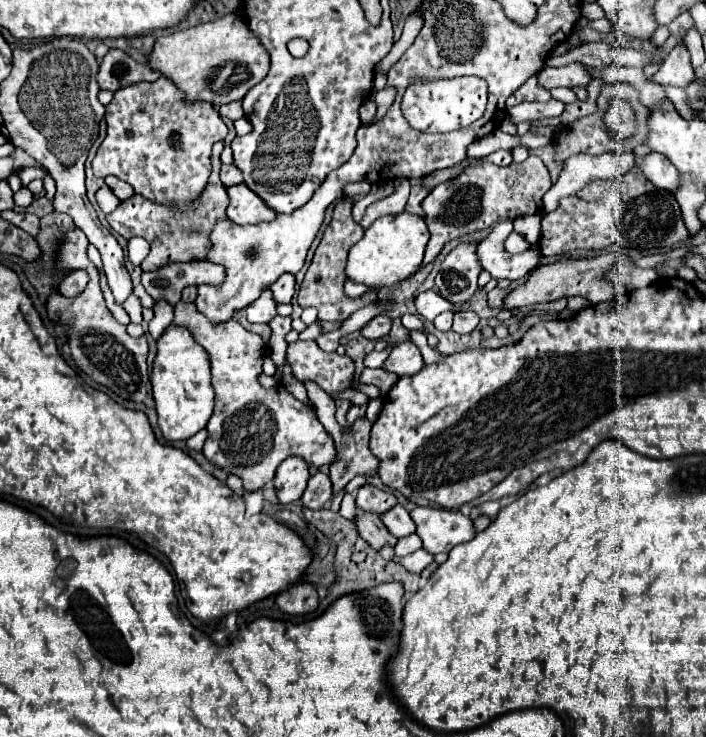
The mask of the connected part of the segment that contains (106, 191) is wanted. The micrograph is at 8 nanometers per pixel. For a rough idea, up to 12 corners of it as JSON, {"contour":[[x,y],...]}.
{"contour":[[111,188],[97,192],[97,204],[105,214],[119,206]]}

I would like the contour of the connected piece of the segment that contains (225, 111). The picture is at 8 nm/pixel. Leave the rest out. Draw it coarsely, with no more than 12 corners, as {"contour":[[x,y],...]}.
{"contour":[[241,102],[223,104],[219,114],[231,120],[243,118]]}

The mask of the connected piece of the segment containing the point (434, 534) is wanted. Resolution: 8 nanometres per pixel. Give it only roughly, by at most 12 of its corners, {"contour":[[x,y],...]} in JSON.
{"contour":[[417,506],[411,518],[433,556],[475,536],[461,510]]}

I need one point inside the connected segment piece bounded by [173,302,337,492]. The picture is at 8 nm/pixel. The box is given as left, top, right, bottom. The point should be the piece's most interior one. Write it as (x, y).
(250, 443)

